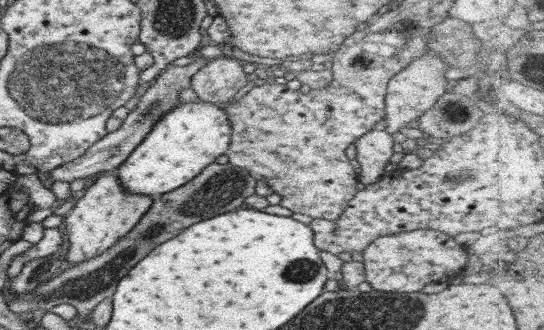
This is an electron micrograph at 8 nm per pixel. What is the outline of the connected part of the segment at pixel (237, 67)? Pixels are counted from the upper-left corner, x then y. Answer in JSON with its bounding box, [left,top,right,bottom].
[190,56,246,104]

